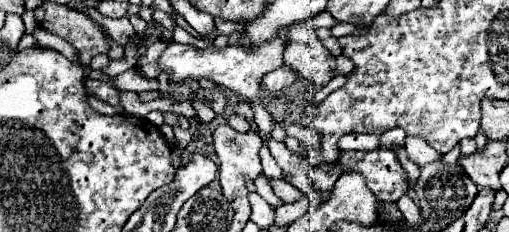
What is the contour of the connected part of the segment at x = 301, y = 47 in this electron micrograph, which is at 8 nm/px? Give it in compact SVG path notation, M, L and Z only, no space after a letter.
M307 22L287 26L283 62L303 74L315 88L325 86L335 74L335 58Z

